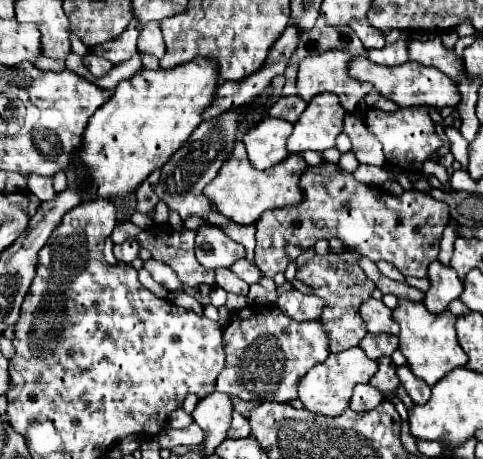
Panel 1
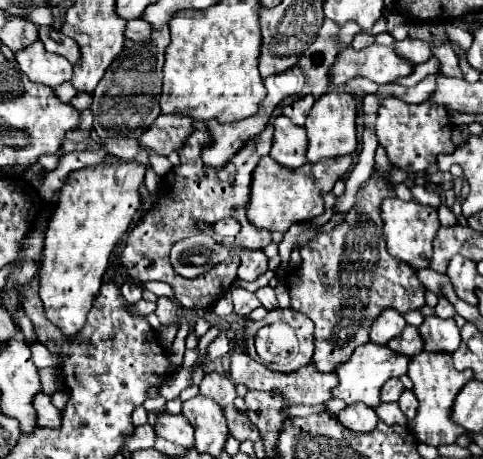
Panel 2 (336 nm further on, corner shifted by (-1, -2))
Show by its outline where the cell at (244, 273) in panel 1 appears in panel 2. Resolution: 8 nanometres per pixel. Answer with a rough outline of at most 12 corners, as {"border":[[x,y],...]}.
{"border":[[259,288],[255,294],[267,310],[279,308],[275,290]]}

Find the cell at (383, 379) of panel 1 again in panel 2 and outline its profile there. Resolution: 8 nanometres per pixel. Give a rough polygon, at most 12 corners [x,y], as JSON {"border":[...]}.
{"border":[[399,378],[381,388],[381,402],[397,402],[403,390]]}

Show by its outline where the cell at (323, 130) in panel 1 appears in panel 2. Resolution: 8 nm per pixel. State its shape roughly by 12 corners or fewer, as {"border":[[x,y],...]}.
{"border":[[315,100],[305,128],[307,160],[357,152],[357,100]]}

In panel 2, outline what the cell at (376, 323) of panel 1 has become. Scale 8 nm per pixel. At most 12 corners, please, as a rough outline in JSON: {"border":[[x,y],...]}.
{"border":[[385,310],[371,326],[371,342],[387,344],[403,332],[405,318]]}

